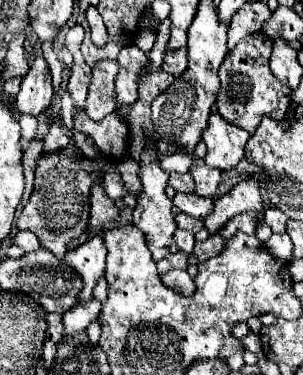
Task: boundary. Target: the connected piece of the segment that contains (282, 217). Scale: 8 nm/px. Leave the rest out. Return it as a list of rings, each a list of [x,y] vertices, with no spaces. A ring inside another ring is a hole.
[[[275,207],[265,211],[265,223],[271,227],[273,233],[285,233],[285,223],[287,223],[287,215]]]

